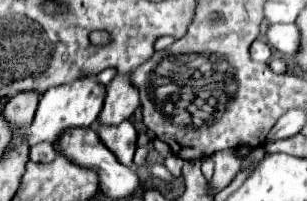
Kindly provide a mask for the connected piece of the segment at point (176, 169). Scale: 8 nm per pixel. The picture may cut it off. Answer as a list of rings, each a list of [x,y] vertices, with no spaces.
[[[172,154],[164,160],[164,165],[174,177],[178,178],[181,176],[184,160]]]

